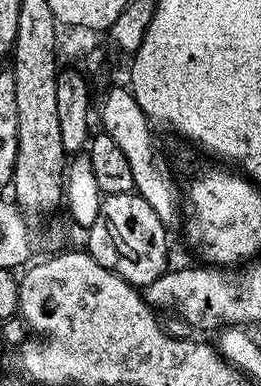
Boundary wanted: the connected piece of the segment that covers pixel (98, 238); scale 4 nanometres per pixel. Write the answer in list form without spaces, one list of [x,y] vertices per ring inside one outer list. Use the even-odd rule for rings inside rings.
[[[135,190],[104,195],[100,200],[98,215],[92,227],[86,231],[88,235],[86,250],[94,257],[94,261],[98,261],[98,265],[110,269],[133,287],[143,289],[150,285],[150,281],[158,281],[158,277],[162,277],[165,271],[169,270],[168,231],[169,228],[158,217],[158,213],[154,213],[154,209],[150,209],[149,203],[141,195],[137,195]]]

